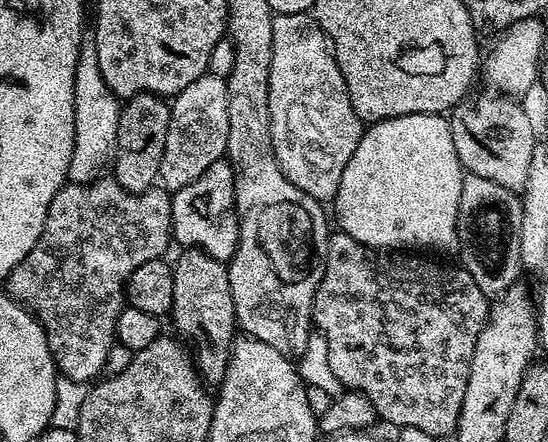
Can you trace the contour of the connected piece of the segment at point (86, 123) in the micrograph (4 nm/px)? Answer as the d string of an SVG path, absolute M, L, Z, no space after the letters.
M88 41L80 48L78 65L74 73L74 153L70 157L68 182L93 183L101 178L104 166L116 154L118 117L121 100L106 85L102 69L98 69L98 53L95 42Z

